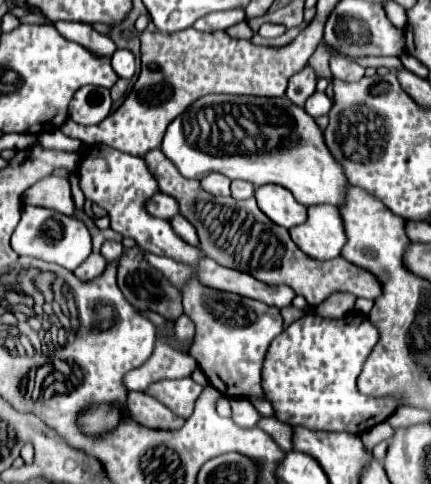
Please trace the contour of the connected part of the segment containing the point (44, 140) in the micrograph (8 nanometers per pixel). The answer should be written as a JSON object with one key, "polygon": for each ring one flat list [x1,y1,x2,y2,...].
{"polygon":[[61,130,51,132,51,134,41,134,41,136,39,136,39,140,41,140,41,144,43,144,45,148,67,150,67,152,77,152,77,150,79,150,79,146,81,146,81,142,79,142,79,140,73,140,73,138,65,136]]}

